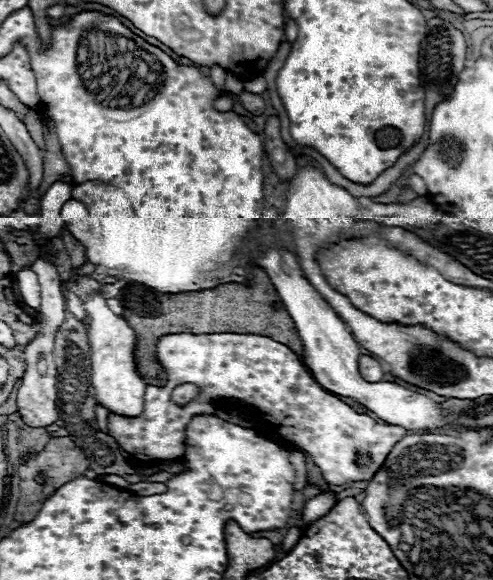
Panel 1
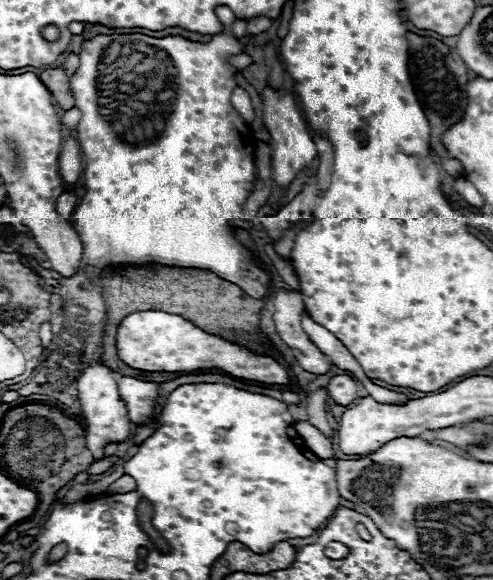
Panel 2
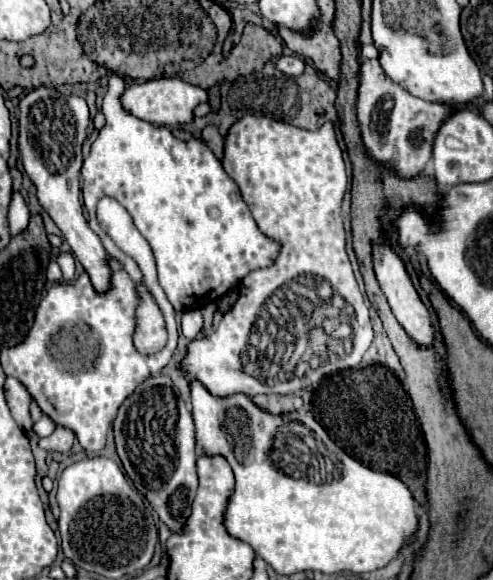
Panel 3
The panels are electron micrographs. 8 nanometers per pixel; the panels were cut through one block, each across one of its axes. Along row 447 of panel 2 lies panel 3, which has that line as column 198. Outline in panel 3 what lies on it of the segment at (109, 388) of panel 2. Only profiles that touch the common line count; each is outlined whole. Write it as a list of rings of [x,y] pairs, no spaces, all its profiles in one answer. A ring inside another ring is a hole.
[[[160,78],[160,80],[148,80],[142,84],[132,84],[124,96],[122,102],[124,106],[138,118],[160,124],[160,126],[180,126],[180,124],[190,124],[194,120],[194,110],[198,104],[206,102],[208,94],[206,90],[188,84],[180,78]]]

